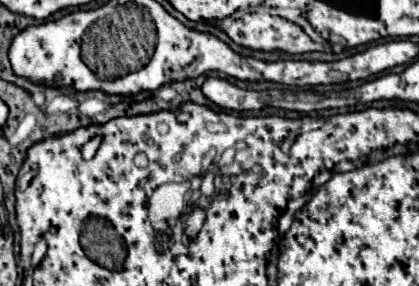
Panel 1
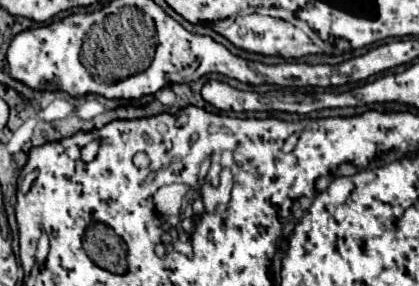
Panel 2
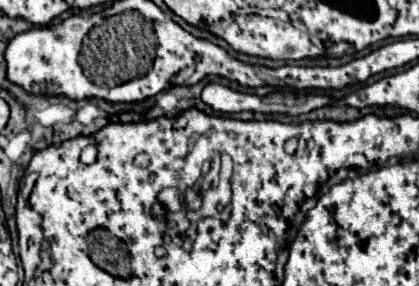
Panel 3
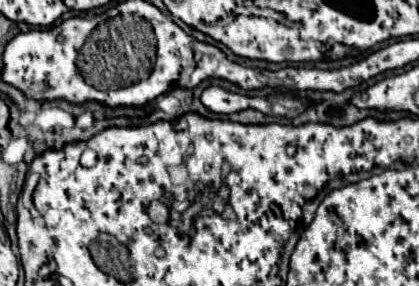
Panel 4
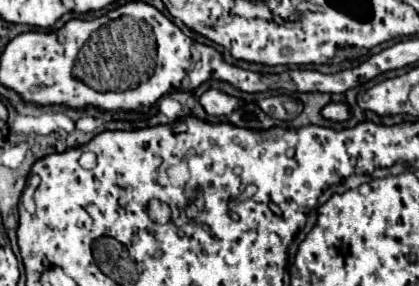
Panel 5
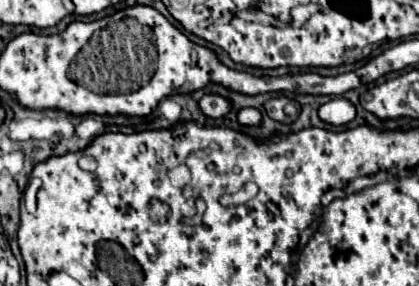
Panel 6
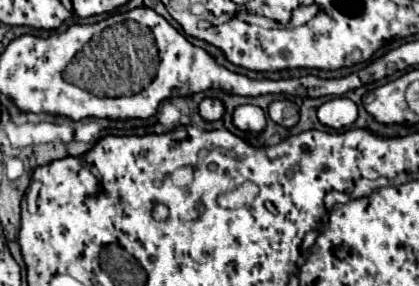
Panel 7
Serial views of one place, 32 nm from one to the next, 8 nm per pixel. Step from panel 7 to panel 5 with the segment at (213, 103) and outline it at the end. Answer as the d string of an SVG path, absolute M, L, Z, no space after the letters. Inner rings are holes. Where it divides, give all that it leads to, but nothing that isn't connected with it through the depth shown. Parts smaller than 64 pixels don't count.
M210 88L200 96L200 104L212 116L228 116L230 112L234 112L238 108L244 108L246 102L236 98L236 96L228 96L228 94L224 94L216 88Z

